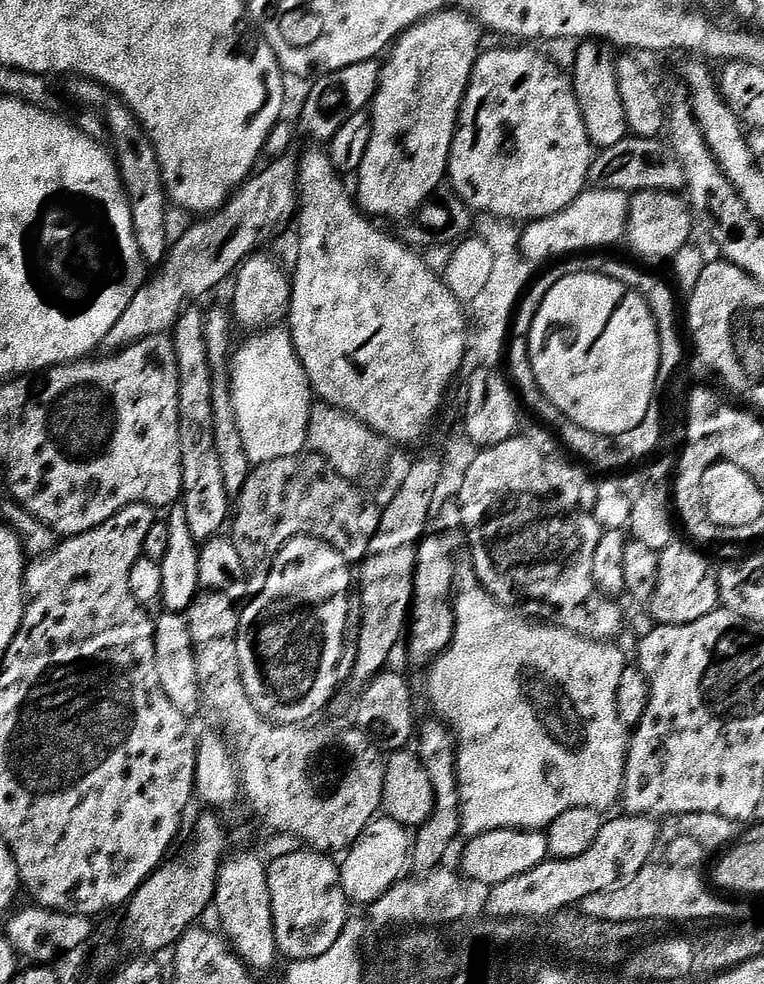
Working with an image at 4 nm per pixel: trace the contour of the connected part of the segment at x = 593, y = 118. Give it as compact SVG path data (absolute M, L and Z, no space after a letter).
M586 40L575 45L576 57L572 60L570 79L588 138L597 149L609 148L622 142L628 135L628 123L624 118L621 98L616 81L616 65L613 57L608 57L609 49L603 43Z

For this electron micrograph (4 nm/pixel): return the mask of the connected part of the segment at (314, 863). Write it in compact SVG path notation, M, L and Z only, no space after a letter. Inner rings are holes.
M303 851L288 852L266 868L274 938L279 955L288 956L289 961L309 960L326 954L345 932L344 919L348 916L349 905L340 888L337 861L323 852Z

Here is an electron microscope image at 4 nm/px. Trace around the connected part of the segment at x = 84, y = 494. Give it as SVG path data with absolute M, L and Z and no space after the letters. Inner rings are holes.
M161 334L142 338L129 345L128 348L104 355L108 356L102 357L101 360L92 360L96 358L73 360L71 364L58 364L52 368L52 380L60 380L60 384L72 384L72 380L83 380L84 382L92 380L94 383L102 385L103 388L108 388L108 392L112 392L112 396L116 396L116 408L120 408L120 428L116 428L116 440L112 440L112 452L108 452L108 456L104 456L104 460L96 460L96 464L71 465L68 465L65 460L60 460L60 472L56 472L56 480L52 480L52 484L32 484L32 488L28 488L28 492L24 492L24 496L28 496L28 504L32 504L32 508L36 508L36 512L40 512L40 520L60 538L77 536L83 532L94 530L102 522L110 519L115 512L131 504L151 504L153 509L161 510L160 508L166 507L165 509L167 509L169 506L175 505L182 496L182 456L178 442L178 382L180 379L171 335Z

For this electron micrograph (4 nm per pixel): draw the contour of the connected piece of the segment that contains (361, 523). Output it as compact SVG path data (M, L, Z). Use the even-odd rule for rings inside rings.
M303 452L255 465L248 473L246 485L236 497L230 524L230 539L238 553L239 561L245 568L249 583L262 586L271 571L271 563L282 546L298 536L312 536L325 541L342 553L345 559L362 558L369 546L370 538L380 525L380 510L357 488L359 487L353 481L340 476L324 456L313 452Z

